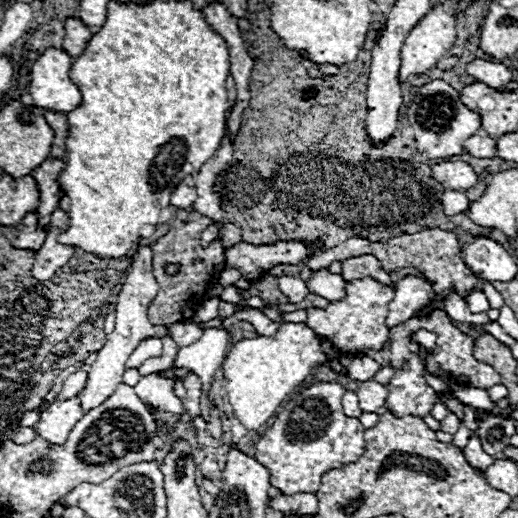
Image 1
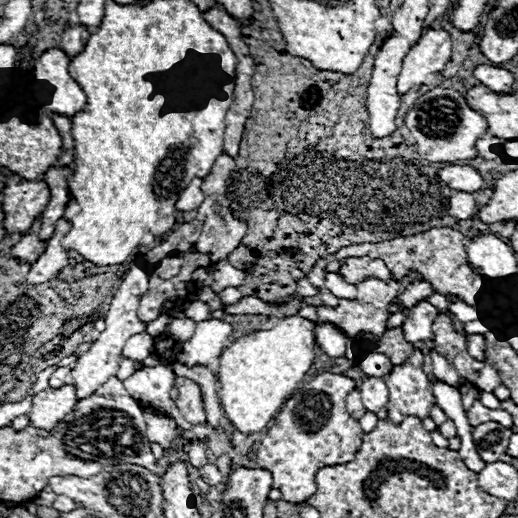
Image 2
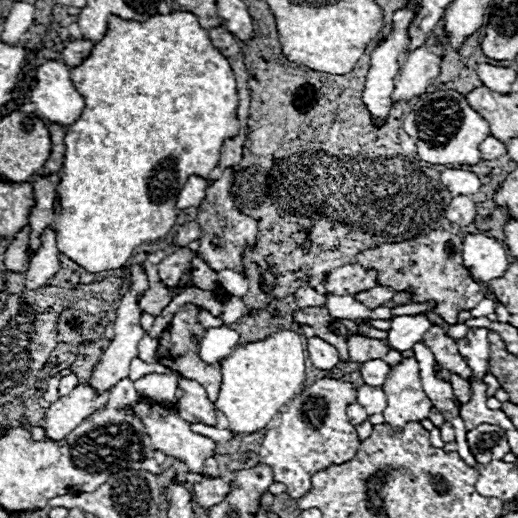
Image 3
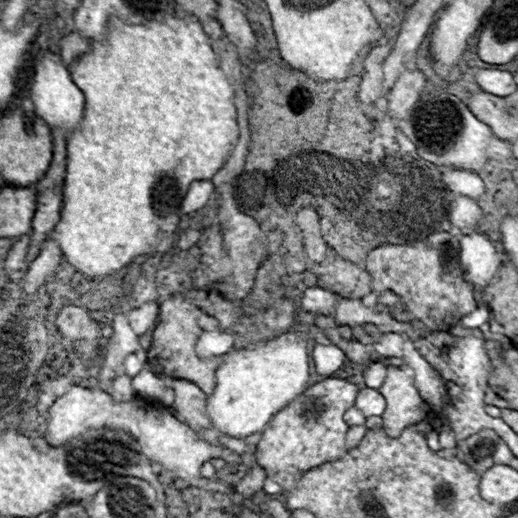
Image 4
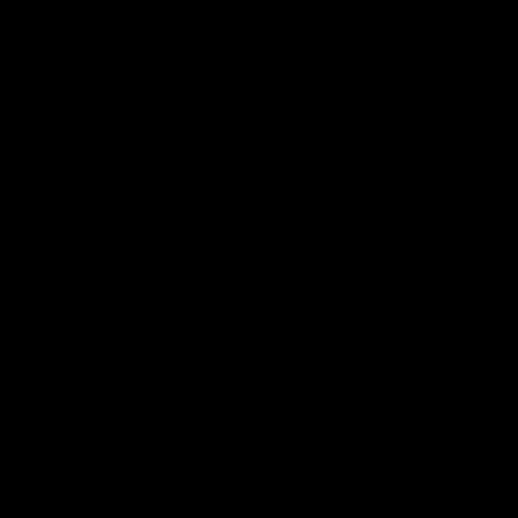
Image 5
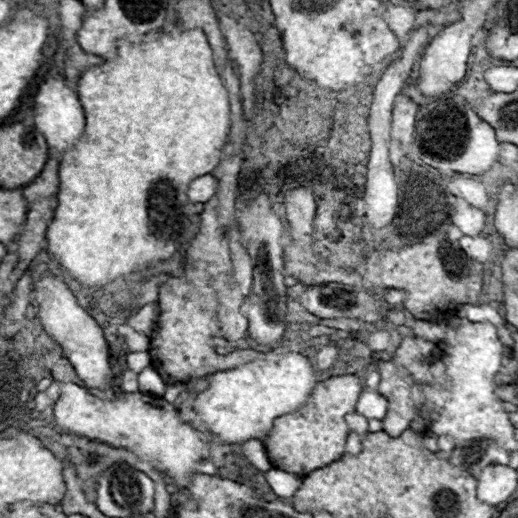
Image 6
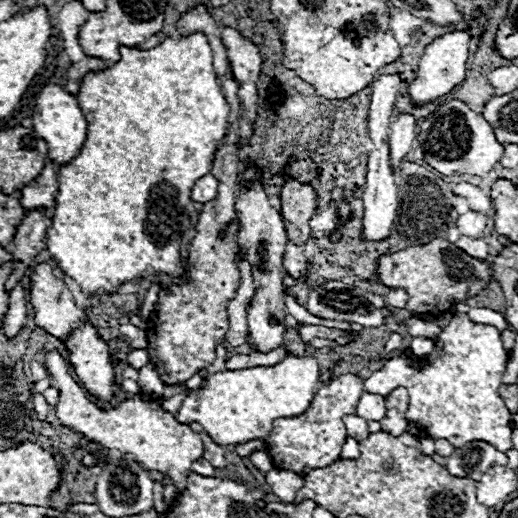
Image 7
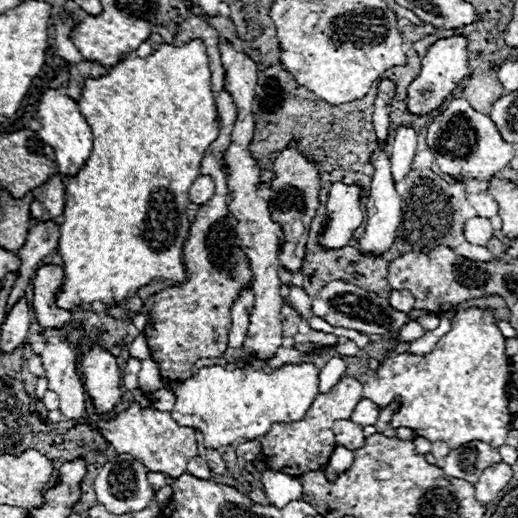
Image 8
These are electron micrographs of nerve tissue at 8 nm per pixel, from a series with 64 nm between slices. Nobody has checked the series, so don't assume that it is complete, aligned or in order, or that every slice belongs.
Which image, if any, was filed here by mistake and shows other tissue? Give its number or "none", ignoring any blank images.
none

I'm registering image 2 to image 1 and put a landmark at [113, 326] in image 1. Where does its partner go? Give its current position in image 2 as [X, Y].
[104, 323]

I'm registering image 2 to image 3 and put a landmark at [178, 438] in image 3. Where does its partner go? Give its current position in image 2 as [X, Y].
[176, 441]

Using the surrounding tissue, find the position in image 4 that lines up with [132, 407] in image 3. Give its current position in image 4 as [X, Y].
[128, 410]

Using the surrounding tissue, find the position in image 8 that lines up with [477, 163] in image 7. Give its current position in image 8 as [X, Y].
[482, 164]

